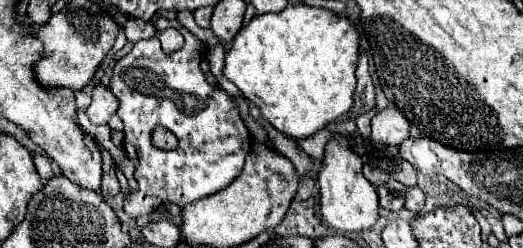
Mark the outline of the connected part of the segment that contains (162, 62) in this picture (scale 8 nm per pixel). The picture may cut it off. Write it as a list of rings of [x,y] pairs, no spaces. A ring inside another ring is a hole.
[[[159,17],[155,23],[155,31],[161,33],[167,27],[175,27],[185,37],[185,45],[179,51],[165,53],[161,49],[161,43],[157,37],[139,41],[133,45],[133,49],[123,59],[119,59],[115,63],[113,77],[111,77],[111,93],[119,99],[117,115],[125,123],[123,149],[125,149],[127,157],[135,163],[135,179],[139,183],[139,187],[125,197],[125,205],[123,205],[125,213],[131,219],[151,215],[163,203],[175,203],[177,207],[183,209],[187,203],[193,203],[197,199],[203,199],[211,193],[225,189],[241,173],[245,157],[251,149],[249,129],[245,127],[243,119],[239,117],[239,109],[235,107],[233,99],[225,91],[213,89],[205,81],[203,71],[199,69],[199,63],[207,51],[205,43],[201,43],[195,35],[191,35],[177,19],[167,21],[165,17]],[[159,125],[169,129],[177,137],[177,141],[179,141],[177,149],[163,151],[151,143],[153,129]]]

